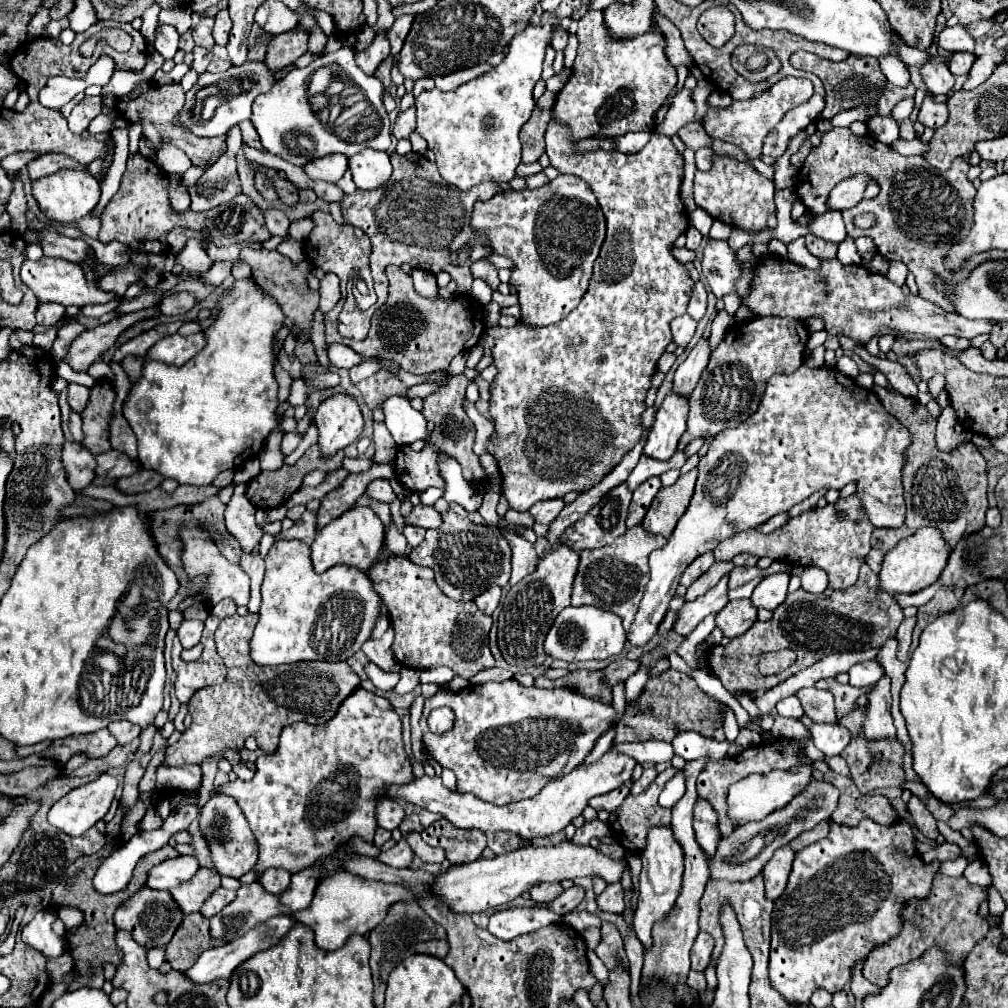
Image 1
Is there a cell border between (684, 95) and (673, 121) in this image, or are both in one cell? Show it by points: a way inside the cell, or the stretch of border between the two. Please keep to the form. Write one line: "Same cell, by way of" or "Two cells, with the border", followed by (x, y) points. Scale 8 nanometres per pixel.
Same cell, by way of (679, 108)

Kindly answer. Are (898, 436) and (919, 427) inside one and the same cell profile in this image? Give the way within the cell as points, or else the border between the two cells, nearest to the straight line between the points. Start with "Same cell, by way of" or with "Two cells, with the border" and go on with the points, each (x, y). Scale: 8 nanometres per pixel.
Two cells, with the border (873, 389), (885, 410), (895, 416), (901, 424), (904, 424), (912, 436), (912, 444), (909, 450), (907, 450), (906, 464), (902, 473), (906, 516)

